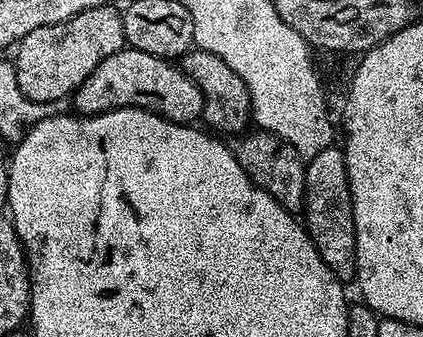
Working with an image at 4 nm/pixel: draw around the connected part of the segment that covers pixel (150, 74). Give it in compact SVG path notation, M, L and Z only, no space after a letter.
M128 47L107 55L91 75L72 94L71 105L78 114L106 113L112 109L146 109L148 113L173 121L176 125L196 122L204 114L205 100L191 79L172 60L147 55L147 51Z

